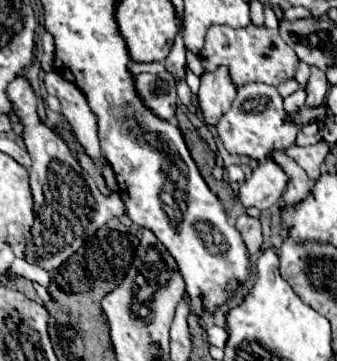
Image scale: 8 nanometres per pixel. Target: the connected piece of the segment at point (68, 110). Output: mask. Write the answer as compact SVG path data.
M54 71L46 73L44 85L50 95L56 95L60 99L62 115L66 117L76 141L84 147L84 151L92 157L92 161L104 175L108 189L116 191L118 183L116 183L114 171L110 169L104 155L100 153L100 143L98 143L98 135L96 135L96 119L84 99L84 95L78 91L78 87L74 87L74 83L68 83Z

